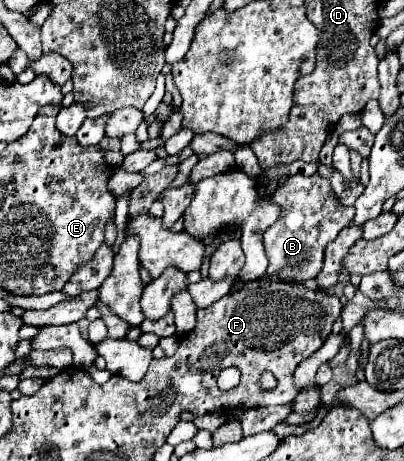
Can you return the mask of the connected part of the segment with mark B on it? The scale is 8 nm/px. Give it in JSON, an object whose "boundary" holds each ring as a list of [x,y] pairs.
{"boundary":[[[320,175],[288,177],[288,181],[274,191],[272,201],[282,209],[282,213],[264,233],[264,249],[270,261],[266,273],[280,273],[282,281],[306,281],[316,277],[324,259],[324,245],[334,241],[336,235],[350,225],[354,207],[336,203],[329,179]]]}

